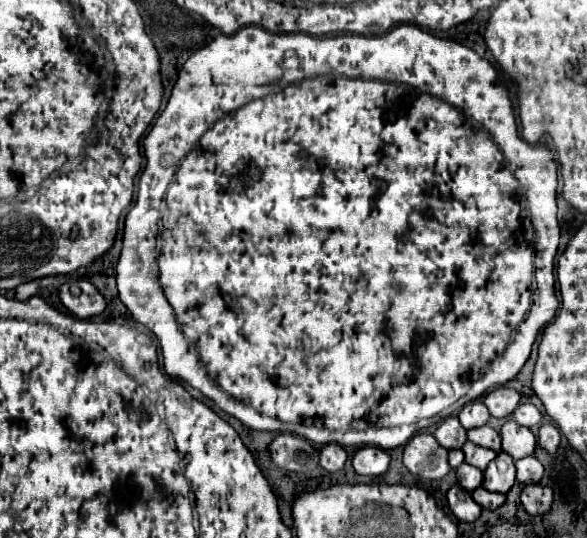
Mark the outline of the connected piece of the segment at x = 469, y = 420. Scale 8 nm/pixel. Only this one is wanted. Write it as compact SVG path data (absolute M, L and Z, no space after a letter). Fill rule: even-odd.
M472 401L472 403L468 403L468 405L460 411L458 419L460 419L462 427L464 427L466 431L470 431L470 429L476 429L476 427L486 425L488 419L490 419L490 413L488 413L488 409L486 409L486 405L484 405L482 401Z

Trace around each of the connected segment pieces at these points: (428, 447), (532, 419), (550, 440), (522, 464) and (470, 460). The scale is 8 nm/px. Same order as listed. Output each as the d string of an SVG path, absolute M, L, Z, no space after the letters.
M418 433L404 445L404 465L412 475L442 479L448 471L448 451L438 445L434 435Z
M522 403L522 405L518 405L518 409L512 413L512 419L514 419L516 423L524 425L524 427L536 427L536 425L540 425L542 415L540 415L540 411L538 411L534 405Z
M550 423L542 425L538 431L538 443L542 449L546 449L550 455L554 455L560 445L560 431Z
M524 457L520 461L516 461L516 481L520 485L530 485L530 483L540 483L544 473L542 463L536 457Z
M466 441L464 447L462 447L464 455L466 455L466 463L472 465L472 467L478 467L480 471L484 471L488 467L488 463L496 457L496 453L492 449L486 449L486 447L480 447L480 445L474 445L472 441Z

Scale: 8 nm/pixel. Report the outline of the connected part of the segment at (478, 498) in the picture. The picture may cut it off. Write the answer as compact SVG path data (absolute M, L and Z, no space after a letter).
M478 487L476 491L472 491L472 497L484 509L498 509L506 501L506 497L502 493L490 493L490 491L482 489L482 487Z

